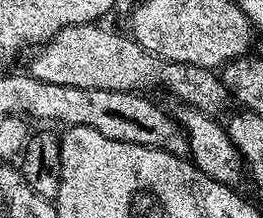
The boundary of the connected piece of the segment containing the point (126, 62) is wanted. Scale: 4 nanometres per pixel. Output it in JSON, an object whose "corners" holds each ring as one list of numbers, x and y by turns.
{"corners":[[85,22,56,32,56,36,37,47,35,54,38,55,31,60,28,73,48,84,68,84,72,88,146,92,149,91,149,86,159,86,172,97,179,98,182,106,193,106,211,116,227,113,228,91,215,71,200,68,196,64,164,60,145,50,139,42,125,33,117,34,102,25,106,24]]}

